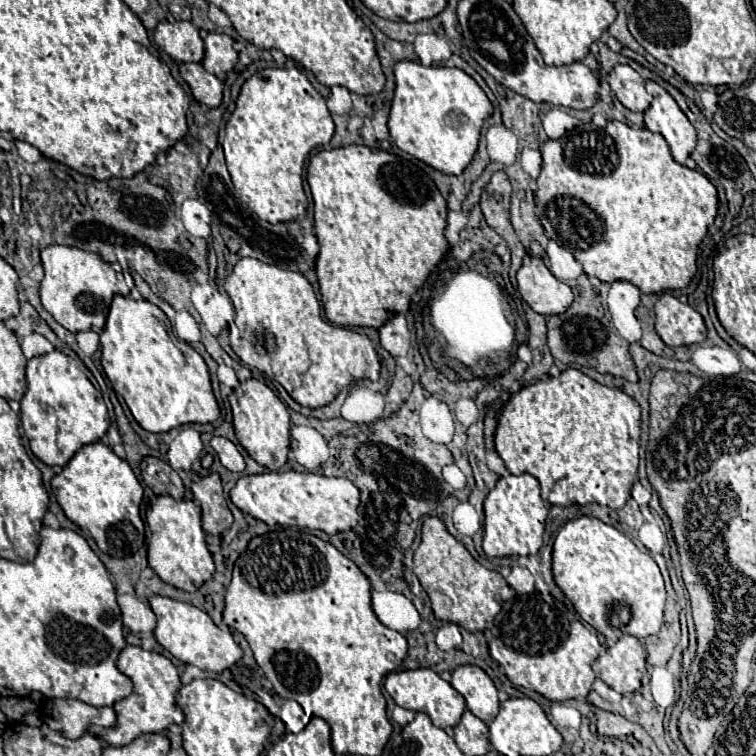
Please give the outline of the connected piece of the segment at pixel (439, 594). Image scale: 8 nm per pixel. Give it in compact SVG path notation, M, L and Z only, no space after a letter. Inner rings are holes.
M427 516L421 528L421 544L413 556L413 572L421 586L429 594L435 618L443 622L453 622L467 632L479 632L493 626L493 618L499 614L501 604L511 600L515 592L509 588L505 578L481 566L467 548L457 542L439 518Z

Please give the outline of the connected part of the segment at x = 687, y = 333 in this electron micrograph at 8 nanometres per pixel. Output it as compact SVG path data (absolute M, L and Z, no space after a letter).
M665 292L655 304L655 330L667 346L699 344L707 336L705 322L697 310Z

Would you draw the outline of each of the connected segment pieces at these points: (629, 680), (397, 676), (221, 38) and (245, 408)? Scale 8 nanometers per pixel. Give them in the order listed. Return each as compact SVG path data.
M625 634L593 662L593 672L615 692L631 694L641 688L645 658L643 644L635 636Z
M417 668L417 670L405 670L405 672L391 672L385 678L385 690L395 700L397 706L413 710L413 712L425 712L431 722L437 728L455 728L461 720L461 714L465 712L465 700L463 696L445 682L439 674L435 674L429 668Z
M209 32L205 38L205 58L203 66L215 76L225 76L237 64L237 52L233 48L233 38L227 34Z
M251 378L241 382L241 386L229 396L233 410L233 426L239 444L247 450L247 454L269 470L279 470L287 462L289 440L291 440L291 418L285 404L273 394L269 386Z

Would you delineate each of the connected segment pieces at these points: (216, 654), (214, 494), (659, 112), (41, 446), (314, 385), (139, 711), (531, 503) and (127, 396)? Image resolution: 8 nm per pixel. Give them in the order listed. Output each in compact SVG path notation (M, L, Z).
M153 596L149 600L149 604L151 604L151 608L157 616L155 638L177 660L181 660L185 664L199 666L203 670L223 672L223 670L231 668L243 656L243 650L233 640L231 632L223 632L219 626L215 626L215 622L209 618L207 612L195 608L193 604L171 600L171 598L165 598L165 596Z
M209 472L207 476L197 478L191 486L191 492L201 506L202 528L205 534L217 536L231 528L233 514L227 508L221 478L217 472Z
M649 80L647 92L651 94L653 102L645 112L645 126L651 132L659 132L667 140L673 158L679 164L685 164L697 144L697 132L693 124L689 124L677 102L657 82Z
M53 350L27 362L27 392L21 400L21 426L29 438L31 452L47 466L65 466L85 444L101 440L109 428L107 406L101 392L77 368L77 362Z
M243 258L235 264L233 272L225 280L225 292L229 294L235 308L235 325L229 329L229 340L233 352L251 368L275 378L287 394L303 407L321 408L335 400L335 396L359 378L379 378L379 356L365 334L357 334L349 328L333 326L321 320L321 306L315 298L313 286L299 272L281 270L265 264L257 258Z
M125 646L123 652L119 654L117 668L133 680L133 692L113 706L117 712L117 726L109 730L93 726L91 728L93 736L101 738L111 746L125 746L131 744L141 734L161 732L172 724L181 725L184 722L183 711L175 702L175 694L181 688L181 680L175 664L167 656L157 652L147 652L139 646Z
M531 474L501 476L495 488L485 498L483 552L491 558L537 554L539 548L543 546L547 514L549 514L549 504L541 498L537 478L533 478Z
M115 296L101 334L101 352L108 381L123 396L143 430L159 434L183 424L207 424L219 418L205 360L173 334L169 318L155 304Z

